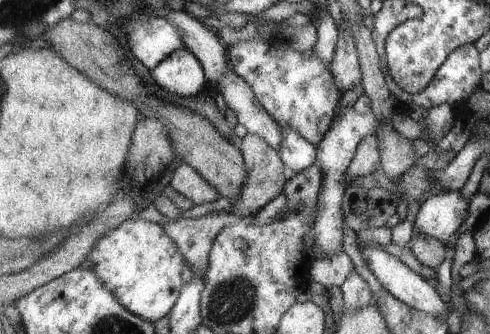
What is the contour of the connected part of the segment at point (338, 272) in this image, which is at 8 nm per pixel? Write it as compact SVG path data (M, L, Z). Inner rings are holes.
M346 252L334 253L328 257L312 260L310 279L326 288L331 288L334 285L342 285L352 271L356 269L354 269L351 257L348 257Z

